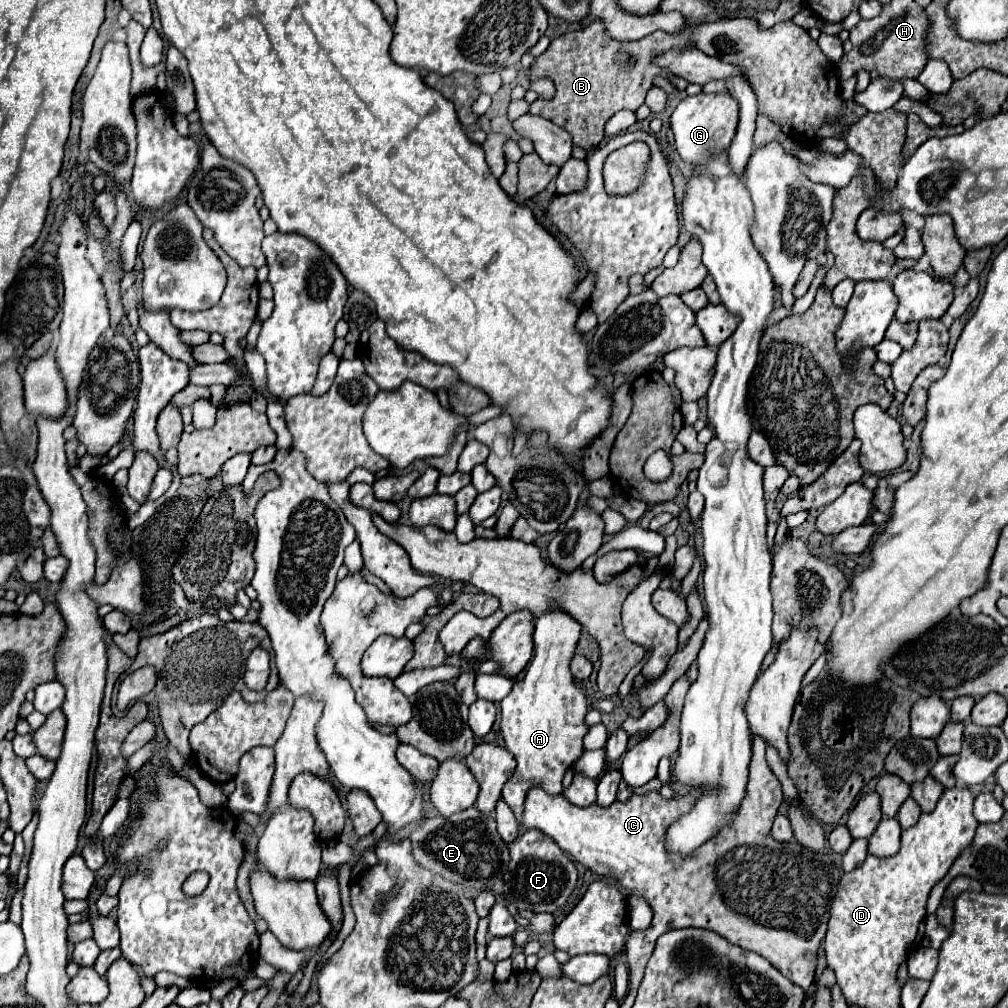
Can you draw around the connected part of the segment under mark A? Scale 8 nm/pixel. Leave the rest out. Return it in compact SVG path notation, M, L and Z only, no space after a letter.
M554 607L548 609L548 613L536 621L534 659L530 661L528 671L500 701L500 731L506 749L518 763L512 777L504 783L502 799L510 805L518 823L522 823L528 789L542 787L550 795L560 795L564 773L578 761L584 751L582 737L588 733L584 725L588 703L586 695L574 683L570 673L570 659L574 655L580 629L580 623L576 623L576 619L572 619L572 615L566 611Z

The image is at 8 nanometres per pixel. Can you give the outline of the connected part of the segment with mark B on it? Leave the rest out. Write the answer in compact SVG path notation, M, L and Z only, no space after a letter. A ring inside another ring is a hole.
M600 21L590 23L586 29L570 31L550 43L550 47L536 57L532 67L528 69L528 81L536 79L552 79L556 85L556 95L552 101L534 101L530 105L532 115L540 115L544 119L550 119L552 123L564 127L576 145L582 149L596 147L604 139L604 125L608 119L618 113L620 109L636 111L644 99L648 89L652 87L652 79L656 75L664 75L672 79L668 71L662 71L652 63L652 59L668 49L674 47L688 47L688 39L684 35L668 35L664 31L656 31L640 41L628 41L618 43L612 39ZM628 51L630 61L628 63L616 63L616 53Z

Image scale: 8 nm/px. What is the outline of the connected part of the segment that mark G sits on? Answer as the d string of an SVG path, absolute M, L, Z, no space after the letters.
M700 93L694 97L686 97L674 109L670 117L670 127L674 131L676 149L680 157L692 165L704 163L716 151L726 149L736 133L738 125L738 103L732 99L730 93Z

